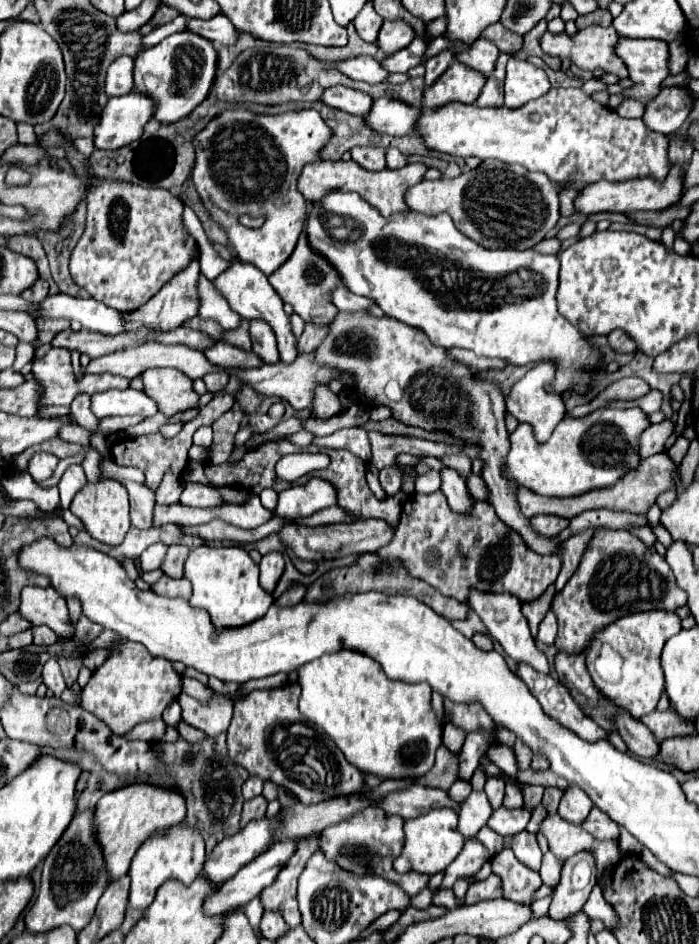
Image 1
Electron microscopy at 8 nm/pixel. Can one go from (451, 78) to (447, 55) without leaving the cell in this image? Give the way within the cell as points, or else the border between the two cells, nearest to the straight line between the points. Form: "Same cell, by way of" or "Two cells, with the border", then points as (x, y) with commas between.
Two cells, with the border (426, 85), (431, 85), (437, 80), (454, 60)

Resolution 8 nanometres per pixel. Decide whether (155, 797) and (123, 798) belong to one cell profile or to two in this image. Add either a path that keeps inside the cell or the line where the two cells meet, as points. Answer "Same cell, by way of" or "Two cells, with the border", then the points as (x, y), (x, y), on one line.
Same cell, by way of (144, 789)

